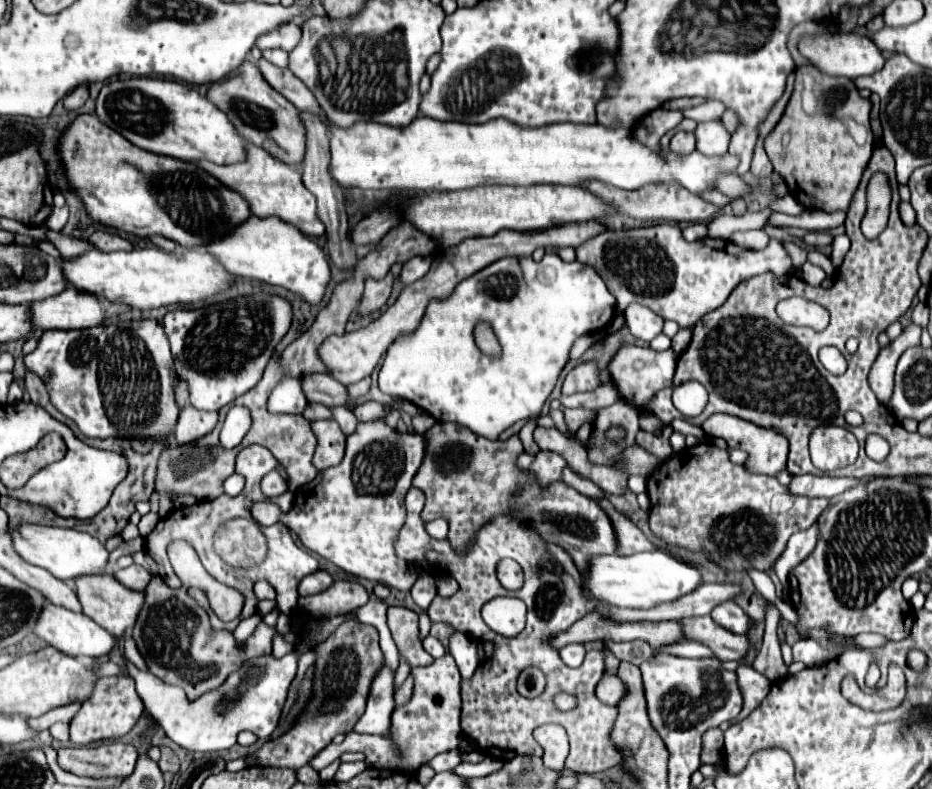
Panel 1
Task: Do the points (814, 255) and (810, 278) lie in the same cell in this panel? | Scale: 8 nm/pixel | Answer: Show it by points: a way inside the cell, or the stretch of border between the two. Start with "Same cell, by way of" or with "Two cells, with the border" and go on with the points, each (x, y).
Two cells, with the border (808, 261), (809, 263), (817, 265), (817, 267), (823, 269), (823, 271), (825, 271), (826, 277)

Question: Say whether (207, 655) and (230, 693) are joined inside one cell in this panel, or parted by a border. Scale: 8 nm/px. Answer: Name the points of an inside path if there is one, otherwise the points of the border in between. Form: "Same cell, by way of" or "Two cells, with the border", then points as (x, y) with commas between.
Two cells, with the border (157, 677), (168, 685), (182, 688), (188, 701), (195, 701), (204, 693), (222, 688), (228, 677), (234, 671), (240, 669), (246, 661), (271, 655)

